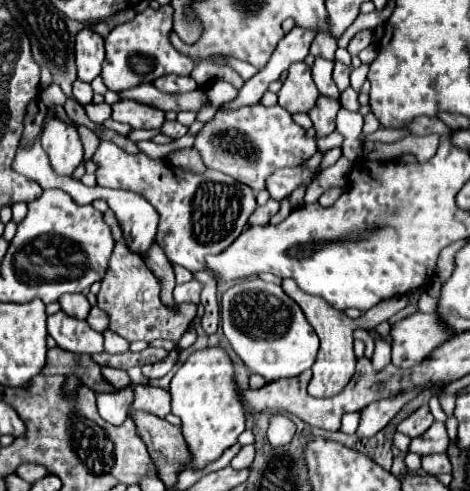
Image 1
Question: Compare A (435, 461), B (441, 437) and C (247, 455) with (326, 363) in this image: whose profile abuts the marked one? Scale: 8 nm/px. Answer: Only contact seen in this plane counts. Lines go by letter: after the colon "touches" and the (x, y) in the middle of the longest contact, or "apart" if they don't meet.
A: apart
B: apart
C: apart

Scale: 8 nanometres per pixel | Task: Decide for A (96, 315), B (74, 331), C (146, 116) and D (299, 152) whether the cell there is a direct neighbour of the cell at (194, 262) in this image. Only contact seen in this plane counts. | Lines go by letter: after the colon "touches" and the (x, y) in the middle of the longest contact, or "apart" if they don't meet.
A: apart
B: apart
C: apart
D: touches (233, 177)

